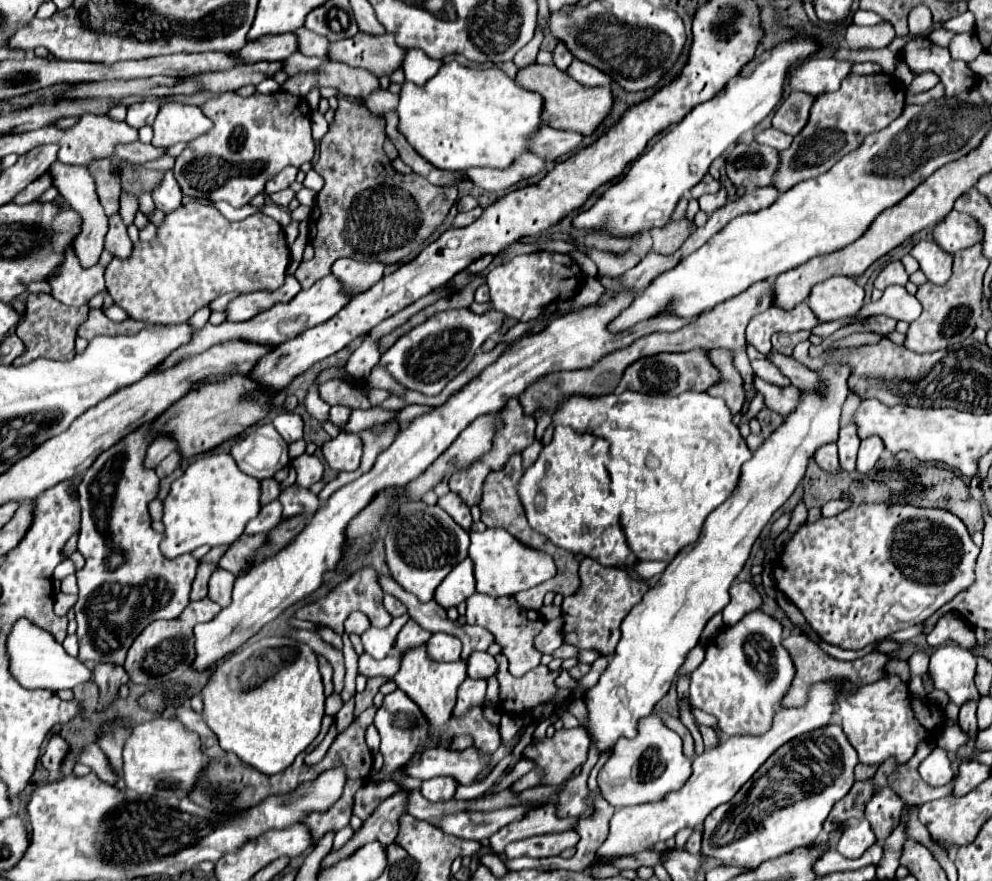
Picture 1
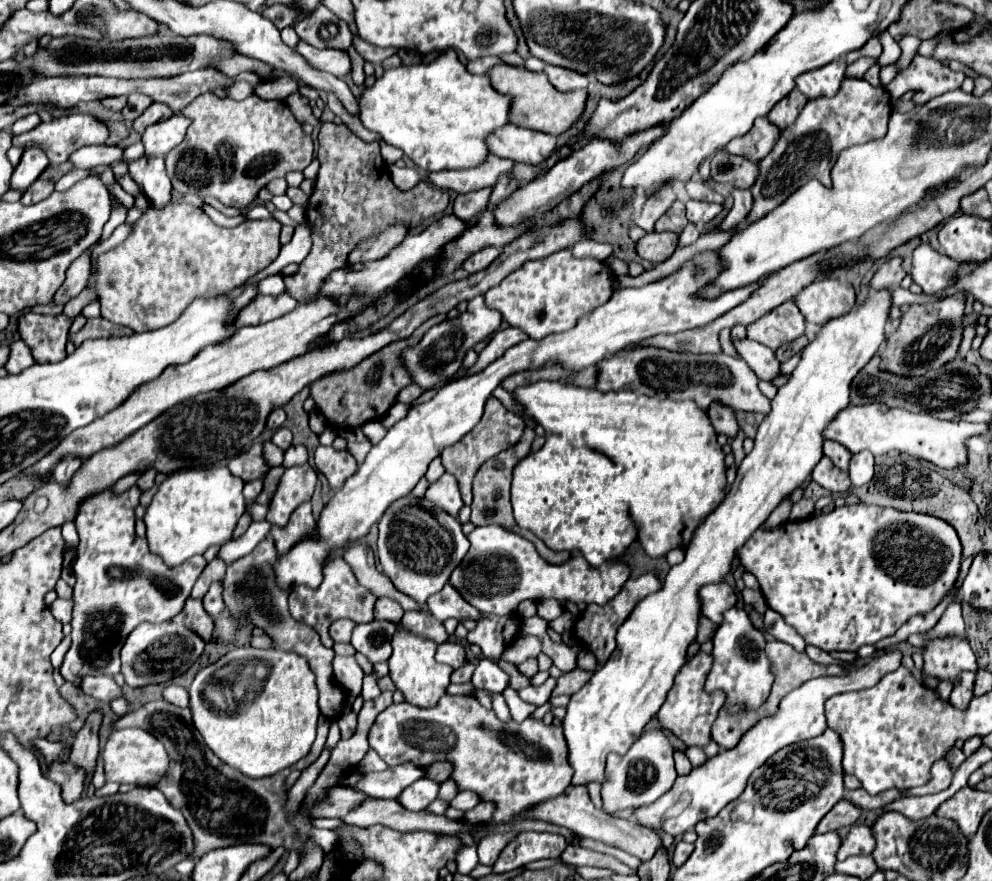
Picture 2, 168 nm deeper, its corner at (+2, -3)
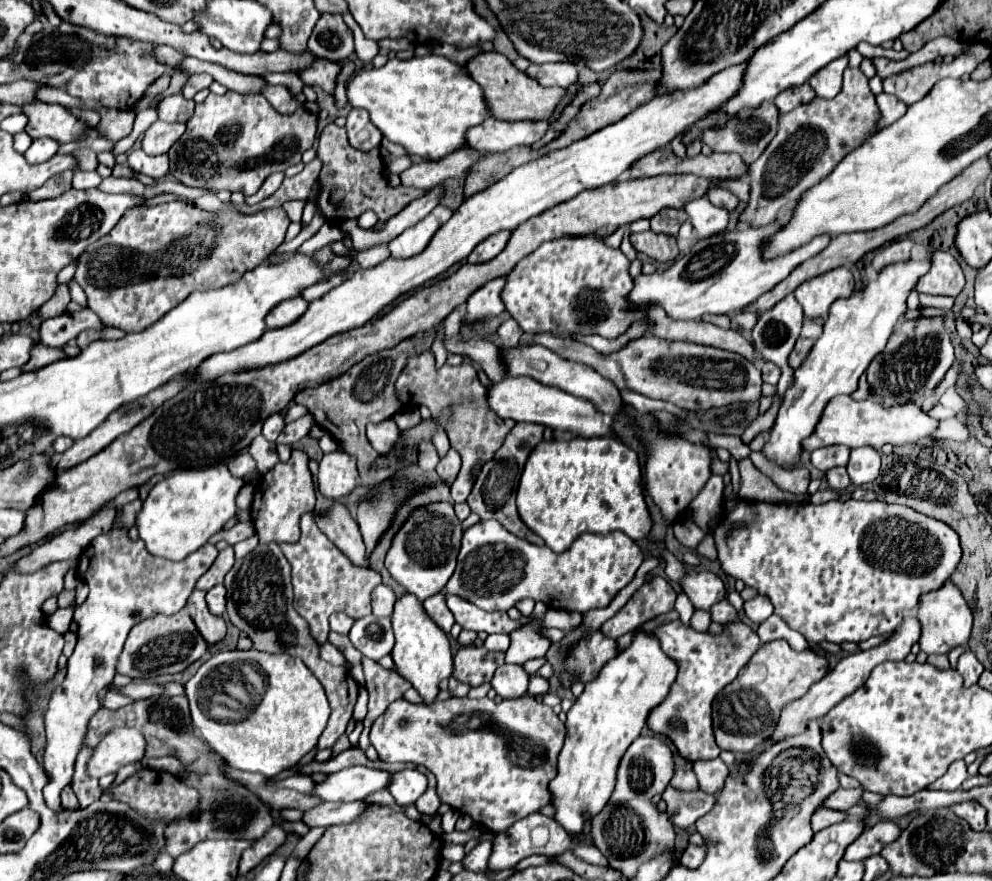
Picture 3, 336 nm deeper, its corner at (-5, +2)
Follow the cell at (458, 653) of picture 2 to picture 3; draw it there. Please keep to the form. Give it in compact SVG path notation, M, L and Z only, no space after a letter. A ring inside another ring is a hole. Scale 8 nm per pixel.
M479 645L461 647L453 659L453 675L457 681L467 683L469 687L479 687L491 681L491 675L497 667L503 665L505 653L493 653Z

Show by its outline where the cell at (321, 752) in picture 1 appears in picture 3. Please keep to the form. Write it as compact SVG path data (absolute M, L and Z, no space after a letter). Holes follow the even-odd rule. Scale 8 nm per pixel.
M225 761L221 763L221 769L223 769L223 775L235 779L237 783L243 783L243 787L247 787L253 795L259 795L259 799L263 799L263 803L267 803L273 809L291 807L291 809L307 811L319 805L319 799L311 795L315 781L309 775L293 775L287 779L267 779L263 775L233 769Z

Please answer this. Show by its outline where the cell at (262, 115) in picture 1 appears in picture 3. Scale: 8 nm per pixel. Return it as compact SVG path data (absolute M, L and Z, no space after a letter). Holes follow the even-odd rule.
M227 91L225 95L209 93L209 97L195 107L195 115L187 121L187 129L181 139L169 149L169 171L179 183L187 187L199 187L207 191L229 189L241 191L243 195L253 195L271 173L285 171L289 165L299 163L303 151L313 145L315 133L317 113L305 107L295 109L291 115L281 115L267 103L263 95L243 95L235 91Z

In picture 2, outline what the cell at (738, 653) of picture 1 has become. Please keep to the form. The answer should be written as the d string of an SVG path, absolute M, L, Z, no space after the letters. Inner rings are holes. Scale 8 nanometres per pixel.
M730 608L728 612L724 612L724 622L716 630L712 642L714 642L714 650L712 650L714 664L706 678L704 690L708 694L722 690L726 694L724 710L730 710L736 704L742 704L746 710L760 708L760 704L764 704L764 700L768 698L768 692L774 680L772 662L764 652L764 646L766 646L764 632L752 624L750 616L744 610Z

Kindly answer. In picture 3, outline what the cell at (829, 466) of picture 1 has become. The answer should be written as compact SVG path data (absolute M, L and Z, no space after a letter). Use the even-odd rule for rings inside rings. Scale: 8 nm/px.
M835 467L831 471L827 471L827 481L831 485L831 489L835 491L841 491L841 489L847 489L849 487L849 475L845 471L845 467Z

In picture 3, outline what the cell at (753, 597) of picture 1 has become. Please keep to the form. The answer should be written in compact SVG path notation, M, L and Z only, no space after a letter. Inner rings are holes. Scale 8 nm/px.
M709 571L685 575L679 581L679 585L697 609L709 609L711 605L715 605L717 601L725 597L723 581L715 573L709 573Z

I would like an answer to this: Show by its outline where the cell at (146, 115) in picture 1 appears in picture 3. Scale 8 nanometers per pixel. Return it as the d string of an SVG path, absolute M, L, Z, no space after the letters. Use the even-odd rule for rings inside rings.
M181 93L163 99L157 107L159 119L167 123L187 123L193 115L193 109L195 109L193 99L185 99Z

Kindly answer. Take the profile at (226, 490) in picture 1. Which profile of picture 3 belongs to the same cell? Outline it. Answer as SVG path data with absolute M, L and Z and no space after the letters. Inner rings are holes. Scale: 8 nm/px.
M223 463L203 469L173 471L159 481L143 501L143 507L135 517L139 539L151 555L169 561L183 561L189 553L203 547L207 539L221 531L223 525L235 515L235 497L241 487L243 481L233 477Z

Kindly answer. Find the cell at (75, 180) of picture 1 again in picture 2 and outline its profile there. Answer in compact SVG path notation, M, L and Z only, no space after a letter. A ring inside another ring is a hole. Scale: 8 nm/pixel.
M88 248L88 252L84 252L84 256L78 256L70 264L70 268L66 272L66 280L54 296L54 300L58 304L66 304L70 298L78 296L86 288L86 284L90 280L90 258L92 258L92 248Z

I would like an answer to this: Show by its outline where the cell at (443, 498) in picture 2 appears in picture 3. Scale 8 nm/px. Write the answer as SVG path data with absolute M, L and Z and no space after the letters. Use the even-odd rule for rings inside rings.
M449 449L449 453L445 457L441 457L441 461L437 465L437 475L439 475L439 479L443 479L443 483L451 485L459 473L459 467L461 467L459 453L455 449Z

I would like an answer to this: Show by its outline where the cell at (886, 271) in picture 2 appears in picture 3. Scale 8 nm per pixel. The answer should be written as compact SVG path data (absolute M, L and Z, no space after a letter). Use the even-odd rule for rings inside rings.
M899 239L893 245L879 249L875 253L875 257L873 257L873 263L871 263L873 269L879 271L879 269L883 269L889 263L911 259L911 247L913 247L913 241L911 239Z

